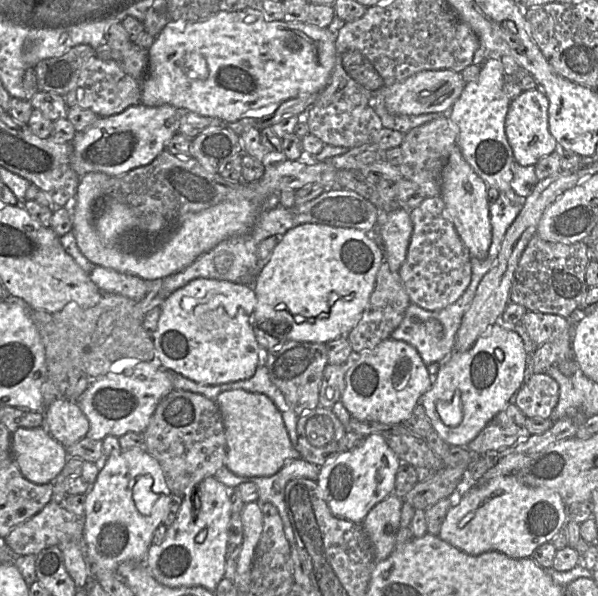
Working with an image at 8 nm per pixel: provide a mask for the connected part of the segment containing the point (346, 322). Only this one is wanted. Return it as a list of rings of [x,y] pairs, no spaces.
[[[304,223],[289,229],[280,238],[267,262],[262,266],[256,280],[253,283],[253,290],[257,297],[257,305],[252,313],[253,323],[260,326],[274,337],[286,340],[307,341],[316,343],[327,343],[347,333],[358,323],[366,309],[370,296],[374,290],[376,275],[381,263],[384,260],[383,246],[379,246],[371,237],[371,232],[365,233],[355,228],[333,227],[323,224]]]

